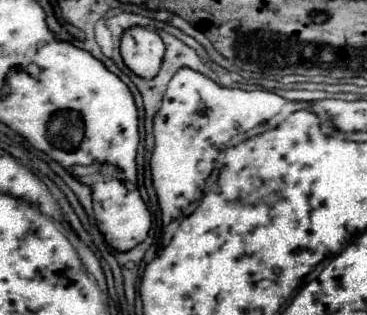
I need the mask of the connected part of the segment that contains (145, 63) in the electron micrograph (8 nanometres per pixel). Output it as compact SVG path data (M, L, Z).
M130 27L122 33L120 55L136 75L154 77L160 71L164 43L156 31L150 31L146 27Z

